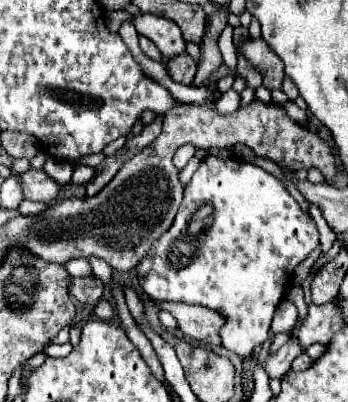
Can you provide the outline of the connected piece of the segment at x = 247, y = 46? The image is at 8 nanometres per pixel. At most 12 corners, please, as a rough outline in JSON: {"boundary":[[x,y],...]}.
{"boundary":[[264,39],[236,47],[264,77],[264,87],[282,89],[284,67]]}

